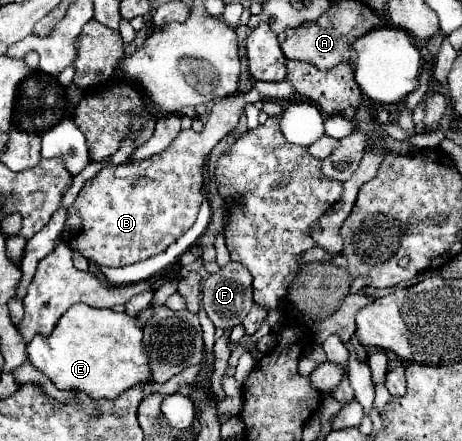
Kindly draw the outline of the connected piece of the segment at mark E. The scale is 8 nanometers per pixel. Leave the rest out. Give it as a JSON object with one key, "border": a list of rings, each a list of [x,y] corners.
{"border":[[[73,304],[73,308],[69,308],[61,316],[61,320],[57,322],[57,326],[53,328],[53,332],[49,336],[35,336],[27,344],[27,358],[39,372],[45,372],[45,376],[59,390],[83,390],[95,400],[117,398],[123,390],[127,390],[139,382],[151,380],[149,358],[143,350],[141,338],[143,338],[143,332],[135,326],[135,320],[129,318],[127,314],[119,314],[109,308],[99,310],[99,308],[91,308],[87,304]]]}

